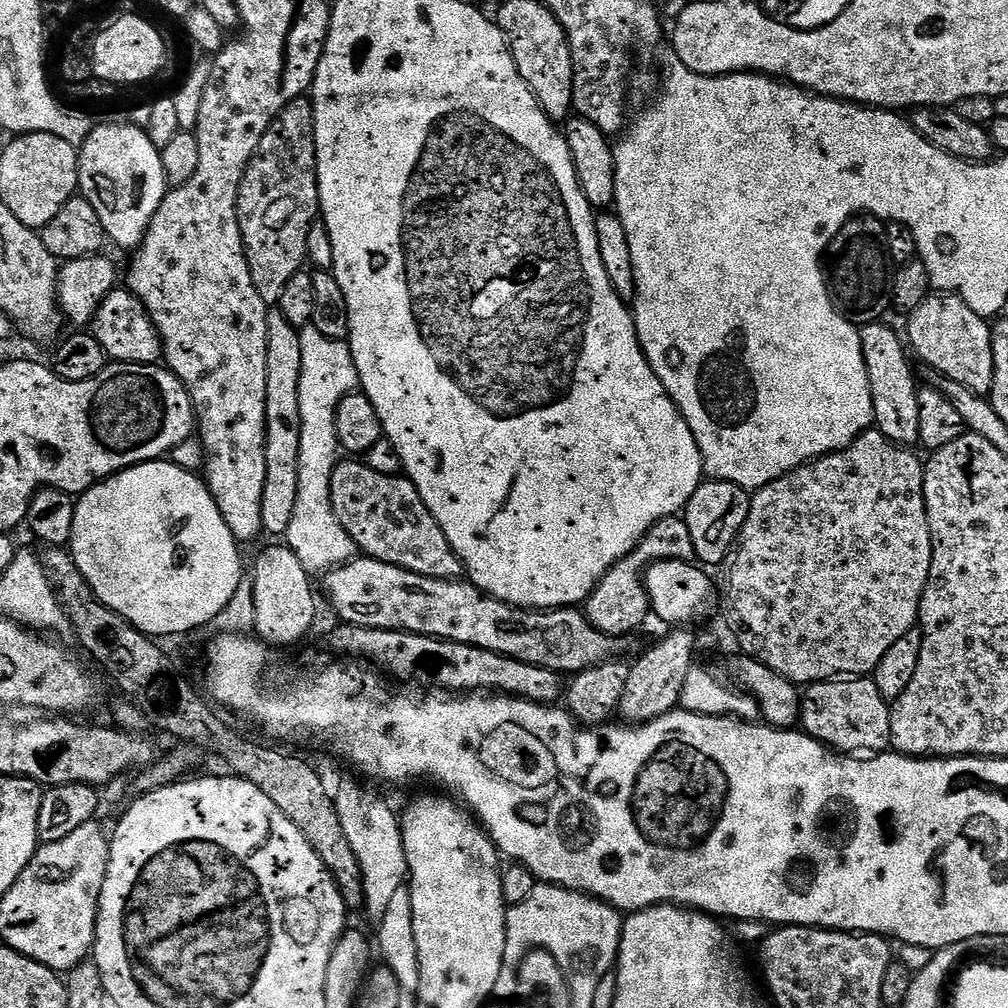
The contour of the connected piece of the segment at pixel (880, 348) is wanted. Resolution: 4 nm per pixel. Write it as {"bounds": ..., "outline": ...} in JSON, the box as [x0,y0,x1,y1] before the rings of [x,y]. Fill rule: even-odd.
{"bounds":[860,322,920,445],"outline":[[[884,322],[865,324],[860,328],[860,341],[866,362],[866,374],[870,378],[875,427],[895,444],[919,445],[918,394],[920,388],[918,383],[916,384],[915,374],[912,373],[912,364],[908,361],[910,352],[901,333],[899,336],[894,329],[887,328]]]}

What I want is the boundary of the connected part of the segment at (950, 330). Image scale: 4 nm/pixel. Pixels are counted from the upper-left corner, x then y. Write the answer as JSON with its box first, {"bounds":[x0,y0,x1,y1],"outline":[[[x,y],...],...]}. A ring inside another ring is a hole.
{"bounds":[906,294,994,396],"outline":[[[930,294],[907,317],[906,340],[911,351],[925,360],[928,368],[941,372],[946,378],[974,390],[974,394],[988,396],[994,382],[994,350],[990,347],[992,333],[989,321],[974,314],[962,298],[951,294]]]}

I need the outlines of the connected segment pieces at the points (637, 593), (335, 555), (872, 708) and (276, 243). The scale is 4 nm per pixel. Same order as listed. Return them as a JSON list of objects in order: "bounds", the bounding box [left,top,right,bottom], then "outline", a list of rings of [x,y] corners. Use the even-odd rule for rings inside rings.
[{"bounds":[582,515,696,638],"outline":[[[683,515],[667,516],[654,526],[614,566],[606,570],[604,577],[598,582],[598,586],[588,595],[588,599],[582,605],[582,611],[593,626],[602,630],[607,636],[624,638],[627,632],[643,626],[650,620],[650,605],[648,591],[644,585],[644,576],[648,573],[649,564],[657,564],[663,560],[696,560],[694,542],[690,539],[690,526],[686,526]]]},{"bounds":[286,327,360,574],"outline":[[[314,327],[299,329],[302,346],[302,372],[298,382],[298,410],[302,442],[298,450],[298,486],[292,517],[286,533],[286,547],[302,562],[310,574],[327,573],[339,564],[347,564],[358,549],[350,534],[336,521],[334,506],[330,502],[332,468],[308,468],[308,456],[328,456],[337,451],[334,418],[338,402],[360,388],[358,366],[354,366],[352,347],[347,340],[326,338]],[[288,539],[288,540],[287,540]]]},{"bounds":[802,678,891,754],"outline":[[[837,678],[823,684],[809,684],[802,696],[802,728],[809,736],[841,754],[879,754],[891,745],[890,704],[878,694],[871,678]]]},{"bounds":[238,95,320,306],"outline":[[[302,95],[290,106],[274,118],[274,122],[262,134],[262,142],[258,142],[258,150],[250,158],[244,171],[244,177],[238,190],[238,226],[244,243],[246,262],[250,266],[250,274],[254,278],[254,290],[269,306],[279,305],[282,290],[286,290],[286,282],[295,272],[305,267],[306,234],[310,234],[310,226],[317,223],[320,216],[320,191],[318,190],[318,174],[316,173],[316,139],[314,138],[314,106],[307,95]]]}]

